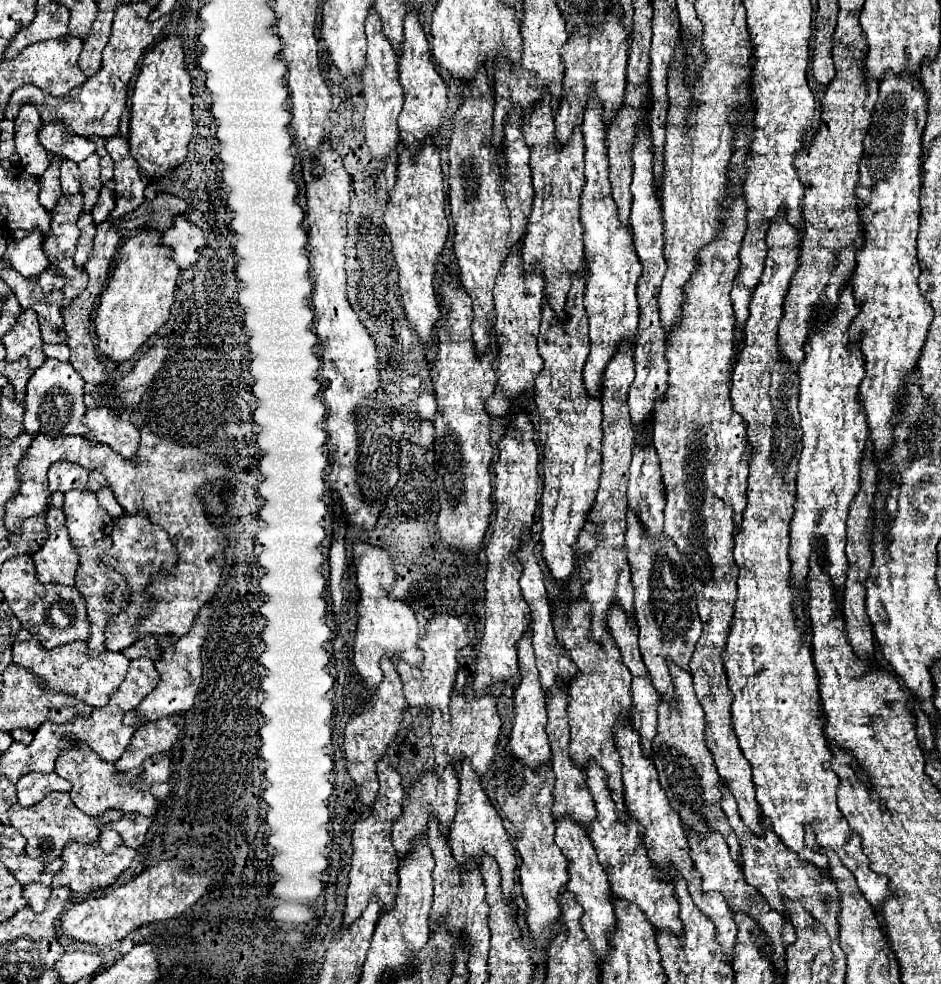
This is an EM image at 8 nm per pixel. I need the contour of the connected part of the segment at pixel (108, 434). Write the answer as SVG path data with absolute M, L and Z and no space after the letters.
M107 406L89 408L83 416L83 426L89 428L89 440L109 444L115 452L125 458L135 456L135 450L139 446L139 430L129 420L117 416L115 410Z

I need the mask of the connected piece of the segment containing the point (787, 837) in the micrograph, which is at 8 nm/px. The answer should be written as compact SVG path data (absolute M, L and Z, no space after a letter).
M779 214L767 232L767 258L765 270L761 276L759 286L753 292L753 300L749 304L749 320L745 324L745 338L741 350L737 354L737 362L733 368L731 378L731 402L733 410L745 420L747 424L747 442L753 446L749 458L749 486L747 486L747 508L743 512L741 530L735 534L733 542L733 556L739 568L737 578L737 602L733 610L733 620L727 636L725 650L721 652L721 660L727 674L729 690L733 692L731 704L731 720L733 730L737 734L739 746L753 766L753 784L757 790L757 802L763 810L765 822L771 830L779 836L779 840L791 850L797 852L799 860L807 860L815 864L821 872L827 872L829 858L817 850L811 850L803 844L805 826L811 826L817 838L817 844L825 850L837 852L841 862L855 874L857 886L861 888L863 896L881 914L881 908L893 892L889 890L887 876L875 874L869 868L869 860L861 850L861 840L853 834L847 826L845 816L837 808L837 786L839 776L831 768L833 754L829 744L825 742L823 724L825 718L821 716L819 706L819 690L817 690L817 672L813 668L811 648L809 642L803 638L805 634L805 620L795 620L795 596L789 586L791 574L791 560L789 560L789 520L793 516L793 504L797 500L795 480L797 480L797 464L801 452L801 426L799 426L799 412L797 412L797 398L799 398L799 376L787 368L779 360L777 352L777 326L783 316L783 296L787 294L789 282L799 264L799 250L795 234L797 230L787 224L783 214Z

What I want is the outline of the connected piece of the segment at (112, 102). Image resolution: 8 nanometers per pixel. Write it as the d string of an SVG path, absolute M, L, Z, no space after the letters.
M137 2L137 4L129 4L129 6L119 6L119 8L115 10L115 20L113 20L113 30L111 30L111 36L109 36L109 44L107 44L105 50L103 50L103 66L101 66L101 70L99 70L87 84L83 84L83 88L73 90L71 96L55 98L55 96L49 96L49 94L41 92L37 86L25 84L25 86L21 86L21 88L17 88L17 90L13 92L13 96L11 96L11 100L9 100L9 106L7 106L7 110L5 110L5 118L15 120L17 112L19 112L19 108L21 108L23 104L33 104L33 106L37 106L37 110L39 110L39 114L41 114L41 120L43 120L45 124L51 124L51 122L67 124L67 128L71 128L71 132L75 132L75 134L79 134L79 136L85 136L85 138L89 138L89 136L93 136L93 134L103 136L103 138L117 136L117 134L119 134L119 120L121 120L121 116L123 116L123 112L125 112L127 84L129 84L129 80L131 80L131 76L133 76L133 70L137 68L137 62L139 62L141 54L147 52L147 50L155 44L155 40L157 40L157 36L161 34L161 30L169 24L169 16L163 16L163 18L159 18L159 20L155 20L155 22L149 22L149 20L147 20L149 12L151 12L151 8L149 8L145 2Z

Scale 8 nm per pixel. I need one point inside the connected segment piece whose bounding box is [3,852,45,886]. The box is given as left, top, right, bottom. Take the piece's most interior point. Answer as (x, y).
(26, 870)

